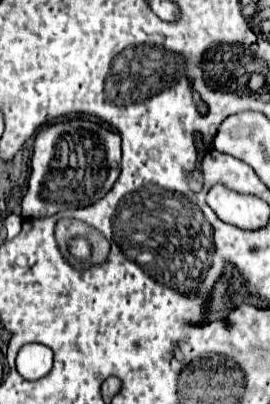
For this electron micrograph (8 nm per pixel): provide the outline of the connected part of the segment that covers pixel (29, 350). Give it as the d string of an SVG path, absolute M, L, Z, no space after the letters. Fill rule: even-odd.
M38 343L24 345L16 357L16 369L24 379L30 381L46 377L46 373L52 369L52 351Z

